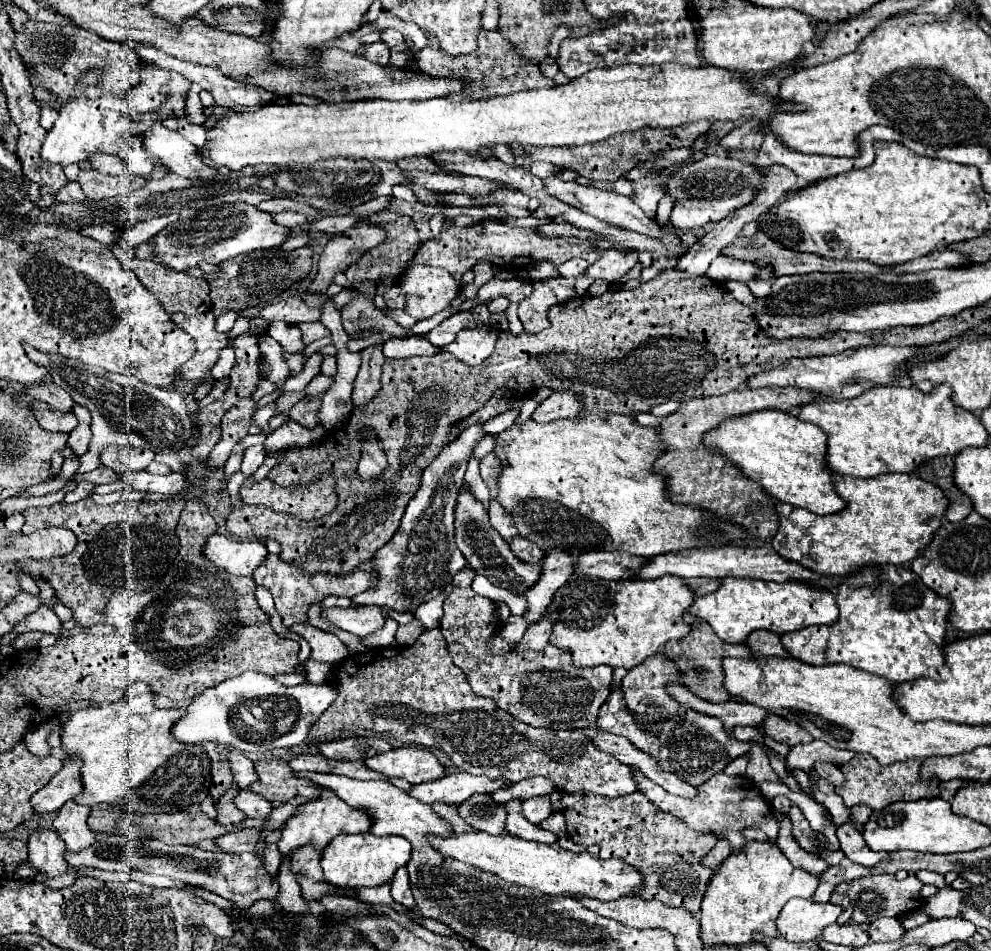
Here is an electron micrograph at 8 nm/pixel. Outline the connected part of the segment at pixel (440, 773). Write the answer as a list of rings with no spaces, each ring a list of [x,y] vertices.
[[[416,746],[394,748],[386,754],[376,754],[364,762],[370,770],[386,774],[388,778],[406,778],[410,784],[430,782],[446,776],[446,768],[442,766],[442,762],[430,750]]]

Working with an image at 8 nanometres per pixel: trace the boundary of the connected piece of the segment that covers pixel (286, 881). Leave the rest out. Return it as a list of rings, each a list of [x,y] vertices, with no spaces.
[[[291,854],[283,857],[279,876],[280,892],[277,902],[282,906],[282,911],[289,915],[303,915],[309,913],[308,903],[301,898],[301,888],[296,878],[290,871]]]

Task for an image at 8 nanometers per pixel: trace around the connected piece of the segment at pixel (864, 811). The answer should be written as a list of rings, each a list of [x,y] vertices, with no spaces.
[[[856,805],[851,808],[851,812],[853,815],[853,821],[858,824],[865,824],[870,815],[872,814],[872,809],[870,809],[866,805]]]

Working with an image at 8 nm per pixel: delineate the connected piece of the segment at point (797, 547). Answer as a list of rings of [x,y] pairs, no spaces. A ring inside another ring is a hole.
[[[882,474],[876,478],[840,478],[834,476],[834,486],[840,498],[848,502],[848,506],[832,516],[816,516],[808,510],[794,508],[790,504],[778,504],[776,514],[780,518],[780,528],[772,540],[772,546],[776,546],[776,552],[780,556],[802,564],[804,568],[816,572],[816,574],[836,574],[836,576],[848,576],[856,572],[862,566],[872,564],[894,564],[904,566],[920,556],[920,550],[932,542],[936,530],[940,528],[942,516],[948,508],[948,500],[944,492],[938,490],[932,482],[926,482],[924,478],[916,474]]]

